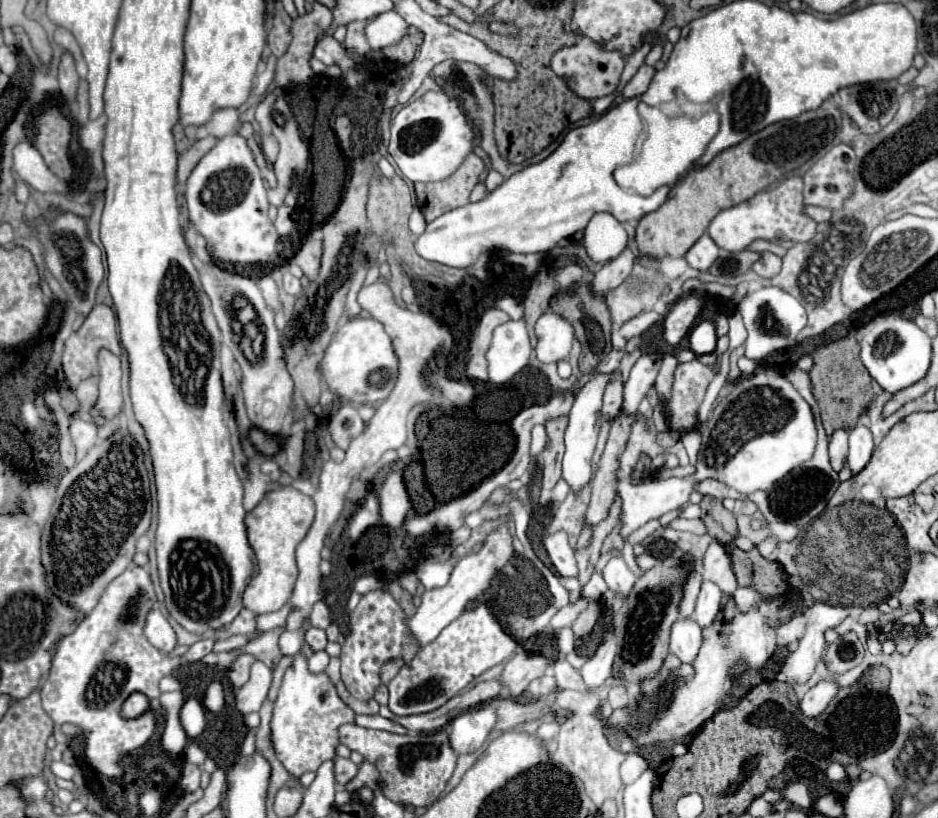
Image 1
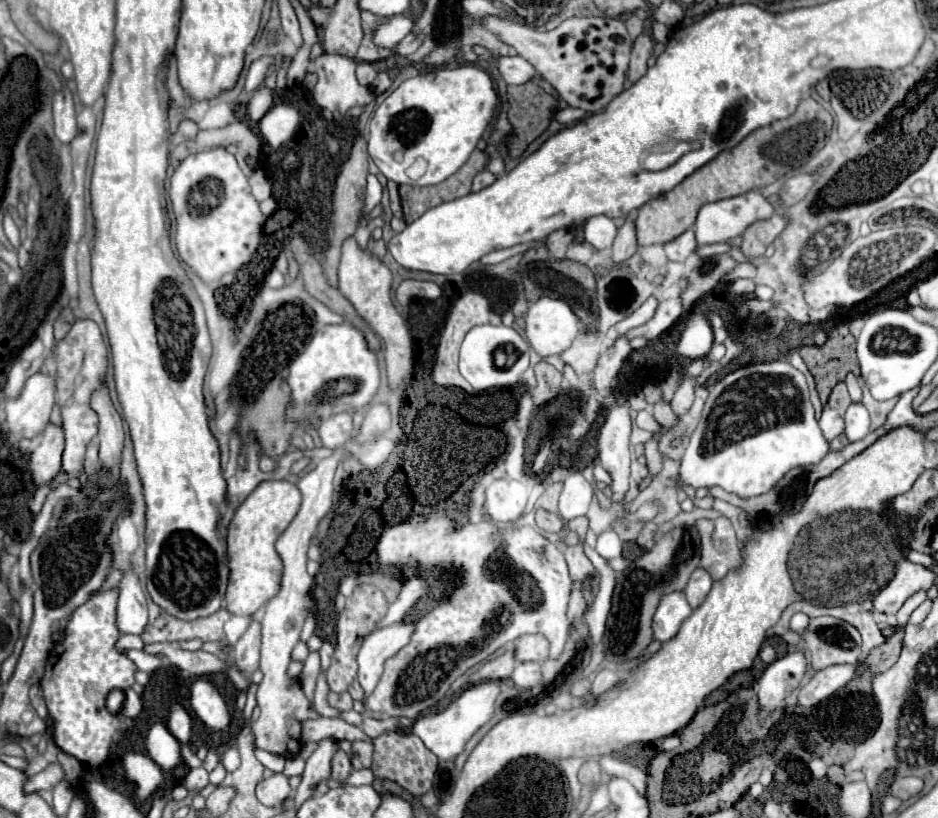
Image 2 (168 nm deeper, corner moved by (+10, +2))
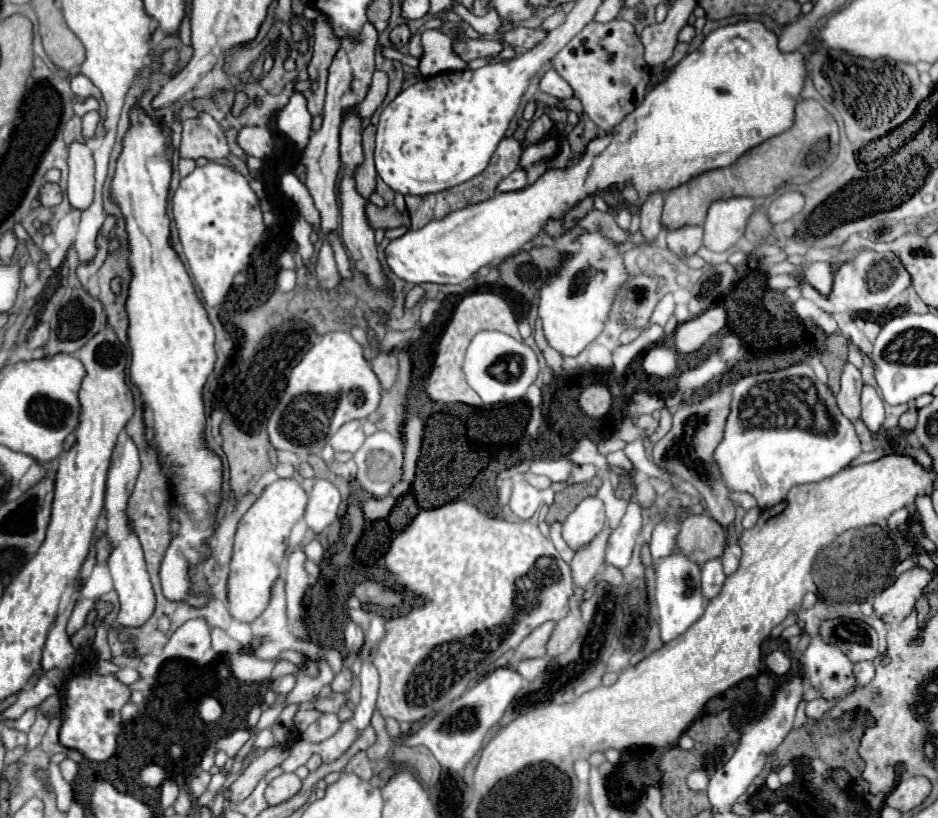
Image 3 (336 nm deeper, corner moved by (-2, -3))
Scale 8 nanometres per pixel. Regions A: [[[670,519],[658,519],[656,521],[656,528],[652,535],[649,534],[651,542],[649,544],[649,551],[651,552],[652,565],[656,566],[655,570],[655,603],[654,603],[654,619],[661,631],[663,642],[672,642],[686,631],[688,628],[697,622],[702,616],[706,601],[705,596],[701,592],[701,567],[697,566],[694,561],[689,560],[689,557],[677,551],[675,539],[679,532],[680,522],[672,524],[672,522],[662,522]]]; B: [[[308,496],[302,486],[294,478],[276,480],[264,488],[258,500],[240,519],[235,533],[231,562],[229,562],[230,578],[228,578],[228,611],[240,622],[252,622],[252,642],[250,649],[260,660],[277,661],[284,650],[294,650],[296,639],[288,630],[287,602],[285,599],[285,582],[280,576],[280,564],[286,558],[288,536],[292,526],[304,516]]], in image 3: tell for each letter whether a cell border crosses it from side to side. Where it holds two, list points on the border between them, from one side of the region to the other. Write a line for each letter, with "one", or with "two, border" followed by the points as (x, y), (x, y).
A: one
B: two, border (278, 578), (271, 587), (266, 607), (252, 622)

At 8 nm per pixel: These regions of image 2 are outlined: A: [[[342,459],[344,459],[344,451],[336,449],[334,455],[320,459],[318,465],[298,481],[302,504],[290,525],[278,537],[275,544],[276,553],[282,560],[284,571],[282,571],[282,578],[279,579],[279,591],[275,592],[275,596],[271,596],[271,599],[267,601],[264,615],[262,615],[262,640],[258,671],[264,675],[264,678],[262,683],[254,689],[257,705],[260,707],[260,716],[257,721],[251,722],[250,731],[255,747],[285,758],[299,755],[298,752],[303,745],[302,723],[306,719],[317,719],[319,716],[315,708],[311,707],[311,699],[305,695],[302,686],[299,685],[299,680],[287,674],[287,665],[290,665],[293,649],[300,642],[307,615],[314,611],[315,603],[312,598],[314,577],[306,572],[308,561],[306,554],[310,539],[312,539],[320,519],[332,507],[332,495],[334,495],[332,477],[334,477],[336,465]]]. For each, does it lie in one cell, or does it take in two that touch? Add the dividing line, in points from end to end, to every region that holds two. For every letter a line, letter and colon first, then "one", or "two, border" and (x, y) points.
A: one

